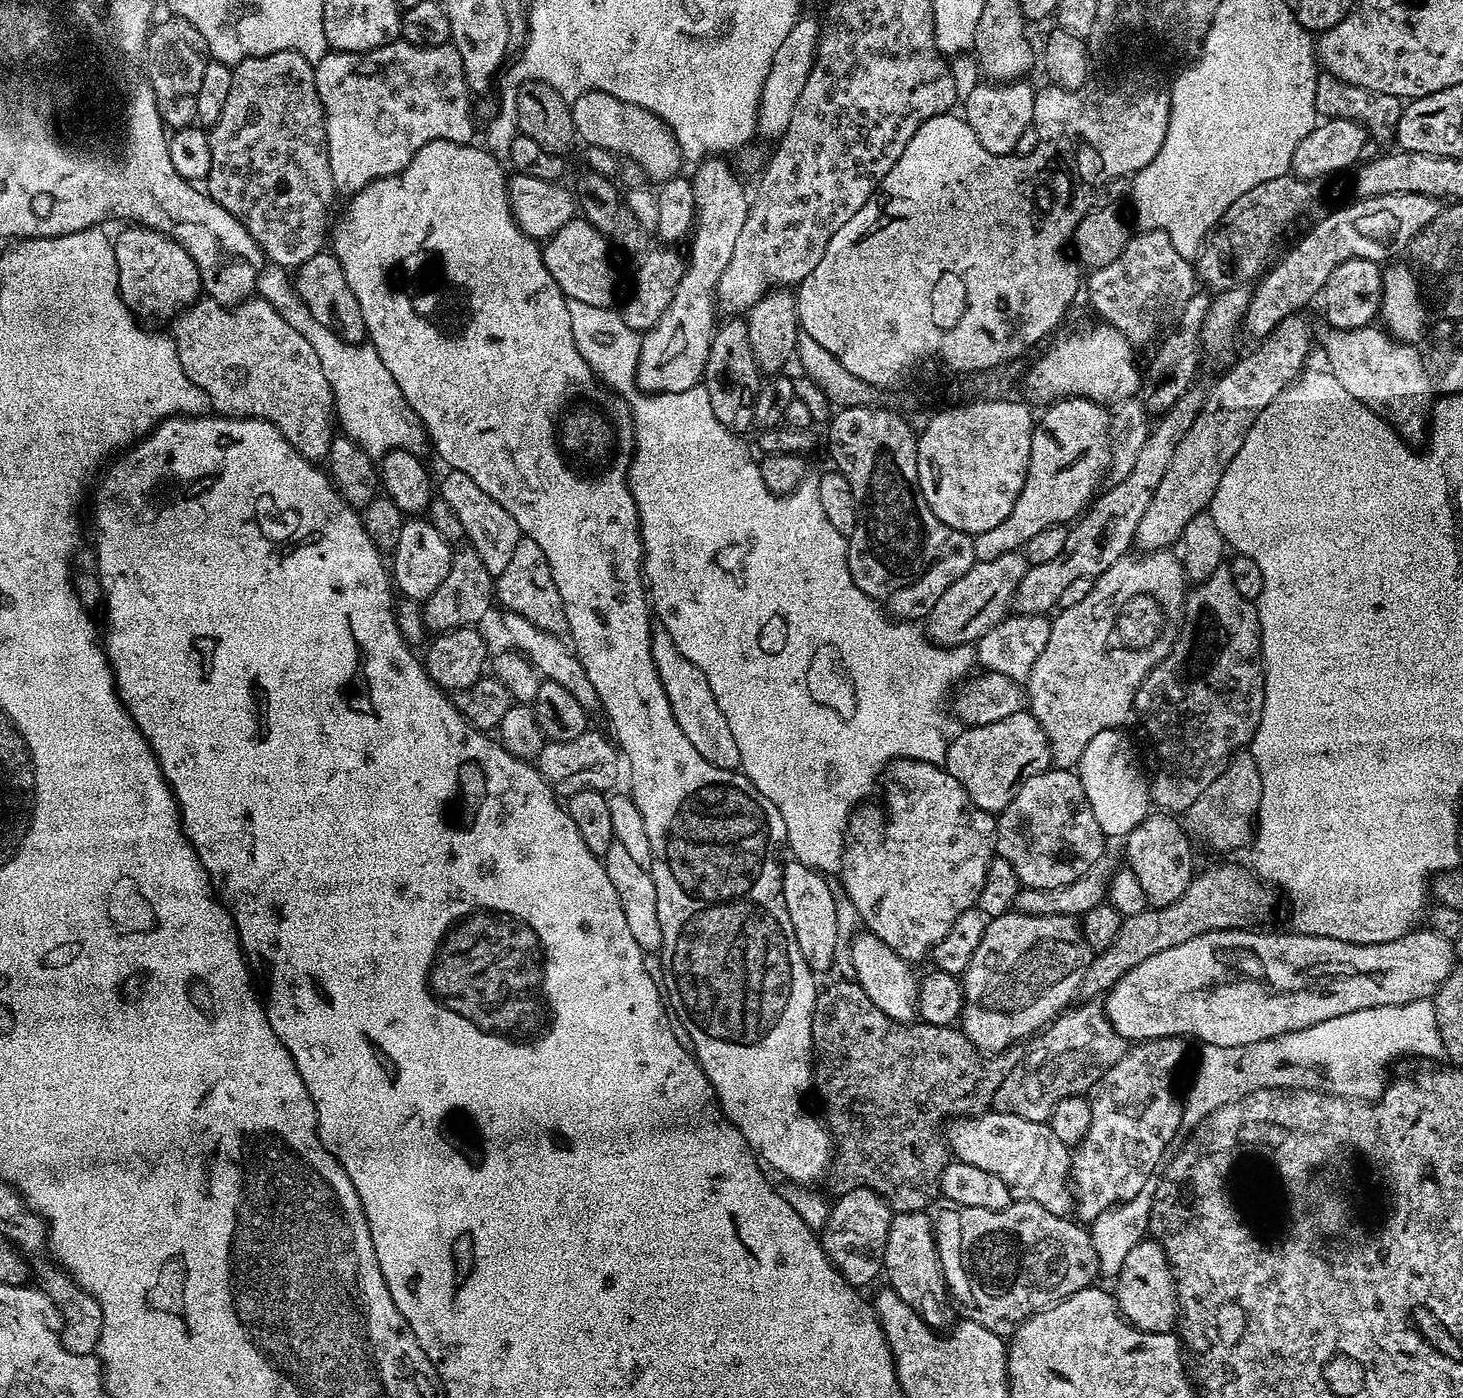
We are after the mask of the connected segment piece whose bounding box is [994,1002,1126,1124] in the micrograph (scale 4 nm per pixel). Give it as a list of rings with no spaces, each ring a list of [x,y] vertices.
[[[1096,1002],[1077,1003],[1071,1010],[1057,1016],[1028,1046],[1028,1053],[1009,1072],[1007,1069],[1003,1073],[996,1091],[994,1108],[1002,1114],[1018,1114],[1018,1118],[1026,1118],[1030,1122],[1039,1124],[1047,1122],[1052,1117],[1054,1106],[1058,1106],[1062,1098],[1091,1093],[1095,1084],[1119,1062],[1126,1051],[1126,1041],[1113,1030],[1112,1023],[1104,1015],[1103,1007]]]

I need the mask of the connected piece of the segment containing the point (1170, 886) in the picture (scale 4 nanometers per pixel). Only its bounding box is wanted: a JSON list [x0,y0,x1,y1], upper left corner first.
[1123,810,1194,908]

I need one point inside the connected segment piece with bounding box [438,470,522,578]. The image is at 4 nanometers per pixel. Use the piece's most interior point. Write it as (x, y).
(489, 530)

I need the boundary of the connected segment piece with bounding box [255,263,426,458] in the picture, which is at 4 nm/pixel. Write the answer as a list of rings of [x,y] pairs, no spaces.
[[[269,263],[261,268],[259,276],[256,277],[255,291],[263,299],[268,300],[274,306],[274,310],[278,314],[282,314],[282,318],[286,318],[286,322],[290,322],[290,326],[294,326],[294,330],[298,330],[298,334],[302,334],[302,338],[306,338],[306,342],[310,342],[310,346],[314,346],[314,354],[318,354],[318,362],[322,362],[326,382],[330,382],[330,390],[336,403],[338,424],[339,427],[344,427],[341,429],[345,435],[351,437],[361,448],[376,458],[383,457],[385,452],[390,452],[393,448],[419,449],[420,439],[423,441],[426,436],[420,419],[416,417],[416,411],[406,402],[402,390],[398,390],[398,382],[394,382],[390,370],[386,370],[386,366],[382,366],[382,358],[378,358],[371,343],[351,344],[338,338],[330,330],[326,330],[326,326],[322,326],[322,322],[318,322],[308,313],[302,298],[296,293],[289,273],[279,264]]]

